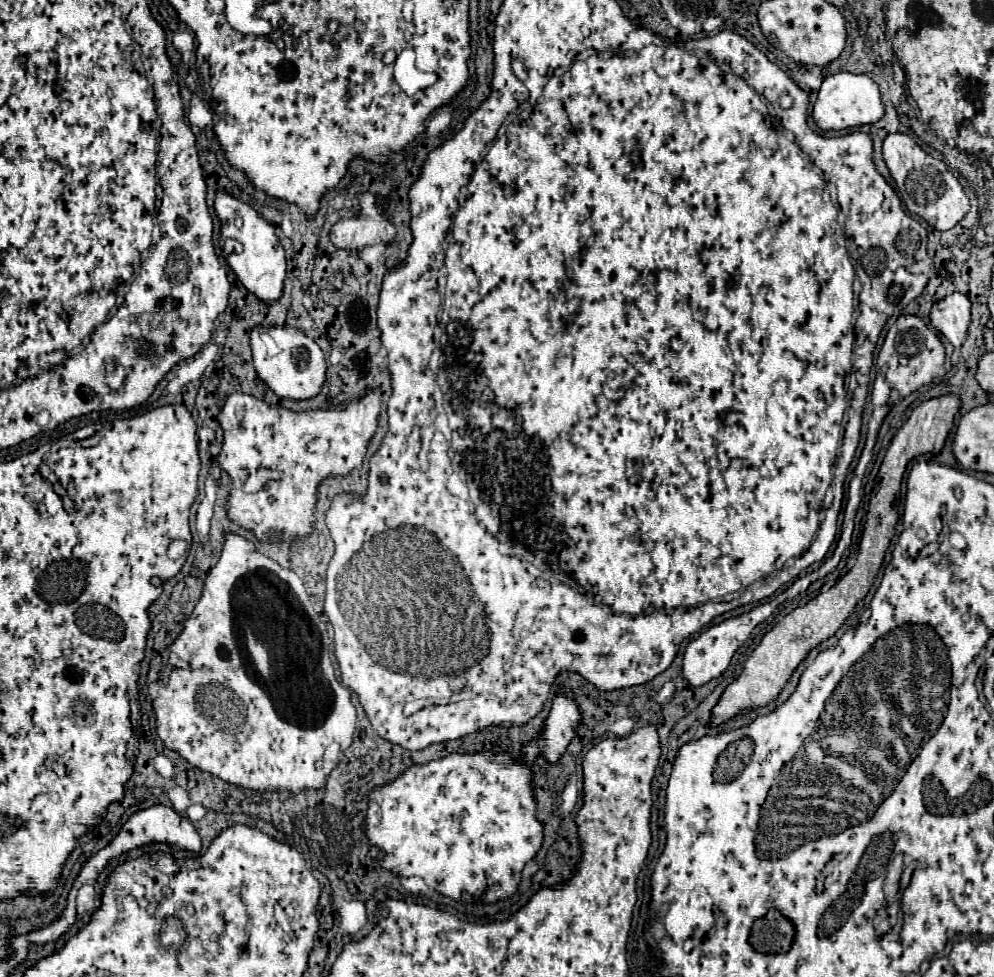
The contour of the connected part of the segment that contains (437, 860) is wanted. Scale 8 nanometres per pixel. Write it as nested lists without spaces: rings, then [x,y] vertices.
[[[557,692],[539,738],[521,746],[521,760],[517,760],[513,752],[493,744],[491,750],[483,752],[453,752],[427,764],[411,764],[395,780],[375,786],[369,792],[365,834],[369,846],[377,848],[383,856],[379,866],[397,876],[419,876],[427,886],[453,900],[463,898],[475,904],[495,904],[513,896],[521,882],[523,866],[535,858],[543,844],[543,824],[535,818],[535,772],[529,770],[527,764],[535,762],[537,758],[545,758],[549,764],[557,764],[575,738],[575,728],[581,724],[581,720],[583,716],[579,704],[563,692]]]

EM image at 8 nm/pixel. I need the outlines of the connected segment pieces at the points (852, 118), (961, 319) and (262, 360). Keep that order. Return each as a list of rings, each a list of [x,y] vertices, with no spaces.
[[[837,72],[825,76],[817,102],[813,106],[813,118],[821,130],[843,130],[843,128],[873,124],[881,120],[883,112],[885,108],[881,102],[879,86],[869,76],[853,74],[853,72]]]
[[[953,292],[941,300],[937,300],[931,308],[929,320],[931,324],[955,346],[961,348],[961,344],[967,338],[967,326],[971,318],[971,302],[965,294]]]
[[[277,326],[277,328],[255,328],[251,332],[251,348],[253,348],[253,366],[261,382],[265,382],[277,398],[289,400],[309,400],[315,398],[325,382],[325,356],[317,342],[305,336],[297,328]]]

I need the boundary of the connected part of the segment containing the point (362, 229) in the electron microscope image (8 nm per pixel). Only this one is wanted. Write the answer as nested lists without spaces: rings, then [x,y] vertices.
[[[371,192],[361,194],[361,212],[357,218],[341,220],[331,228],[331,240],[337,248],[363,250],[371,244],[385,244],[385,240],[395,238],[395,228],[383,216],[379,198]]]

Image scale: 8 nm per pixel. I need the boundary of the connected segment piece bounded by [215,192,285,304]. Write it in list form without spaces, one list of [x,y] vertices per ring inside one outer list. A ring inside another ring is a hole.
[[[217,192],[215,198],[215,212],[221,220],[221,238],[233,238],[243,246],[243,252],[231,252],[227,256],[227,264],[235,272],[237,280],[251,292],[255,294],[261,302],[273,304],[281,298],[283,294],[283,280],[285,280],[285,250],[279,244],[275,236],[275,228],[263,220],[249,204],[243,204],[241,200]]]

